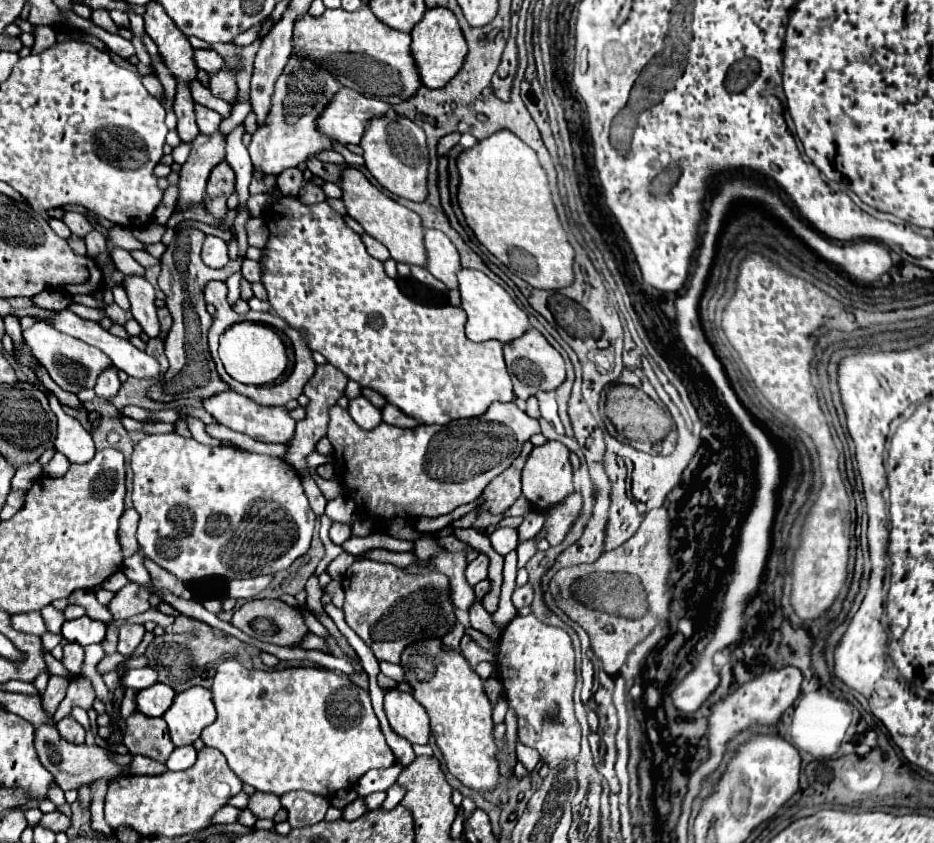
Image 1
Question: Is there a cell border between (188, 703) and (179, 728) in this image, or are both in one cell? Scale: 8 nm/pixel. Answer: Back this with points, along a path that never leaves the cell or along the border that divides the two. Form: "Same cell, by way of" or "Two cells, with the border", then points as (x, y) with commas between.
Same cell, by way of (179, 714)

